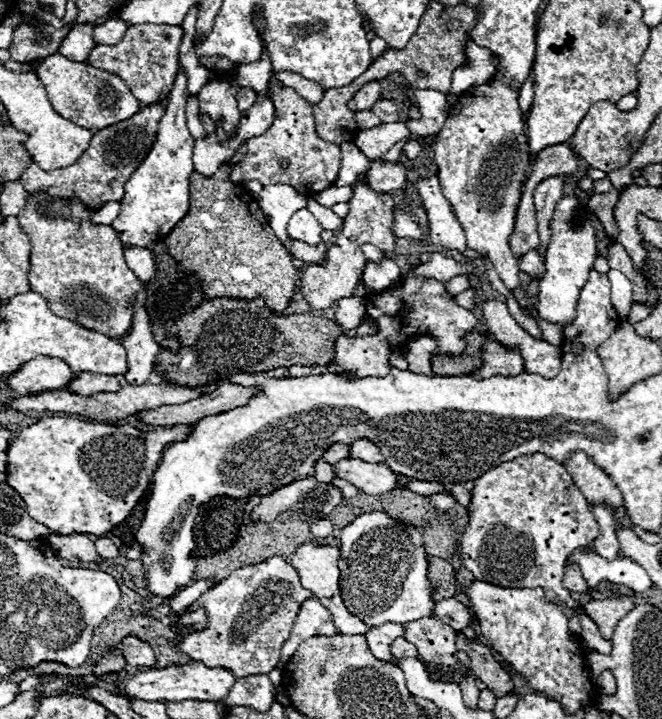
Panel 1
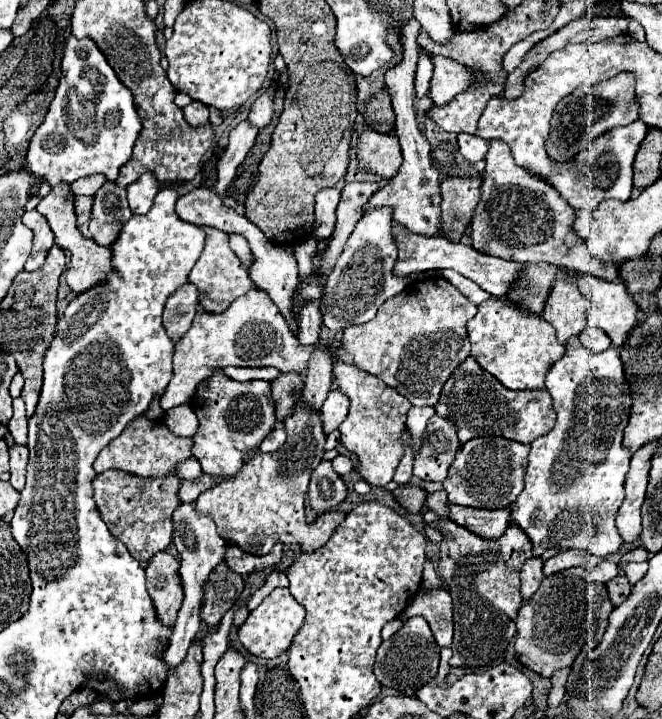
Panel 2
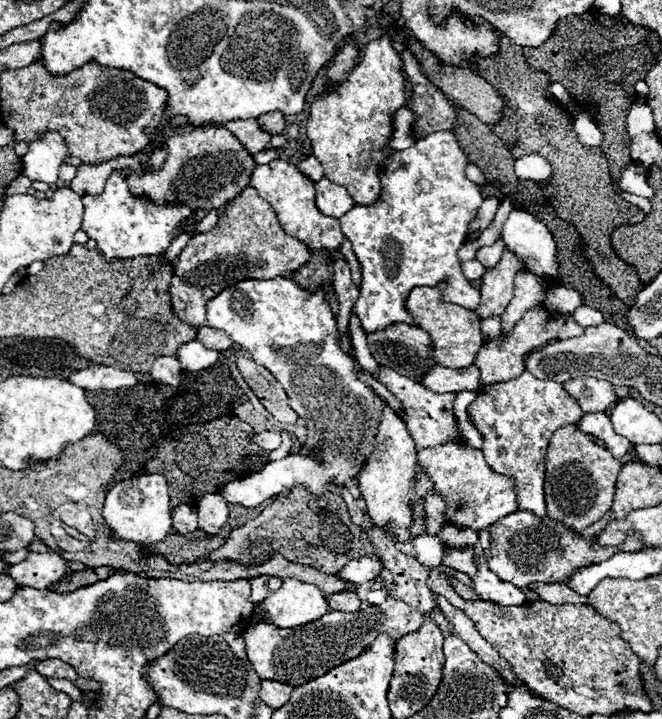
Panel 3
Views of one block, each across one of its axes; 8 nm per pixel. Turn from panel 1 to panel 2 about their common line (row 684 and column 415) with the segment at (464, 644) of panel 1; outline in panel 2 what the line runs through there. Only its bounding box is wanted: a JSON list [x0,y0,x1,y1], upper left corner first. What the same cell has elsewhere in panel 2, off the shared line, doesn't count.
[392,484,426,514]

